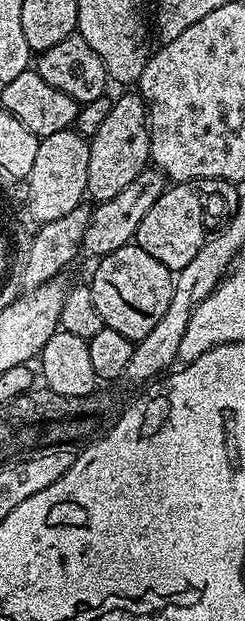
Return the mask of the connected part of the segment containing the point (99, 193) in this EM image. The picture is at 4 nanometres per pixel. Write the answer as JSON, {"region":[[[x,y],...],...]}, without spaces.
{"region":[[[120,96],[112,100],[110,114],[90,137],[90,166],[88,167],[88,191],[93,201],[109,200],[122,194],[138,174],[149,167],[152,155],[152,134],[143,96]]]}

